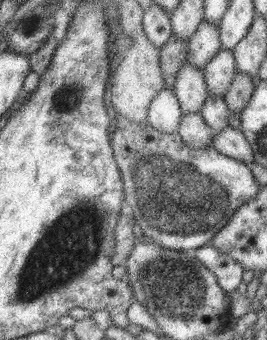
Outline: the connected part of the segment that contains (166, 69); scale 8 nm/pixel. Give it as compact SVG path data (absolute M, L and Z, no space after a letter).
M173 34L164 44L160 54L160 67L165 79L166 89L173 90L180 72L180 66L187 61L189 44L185 39L179 39Z

